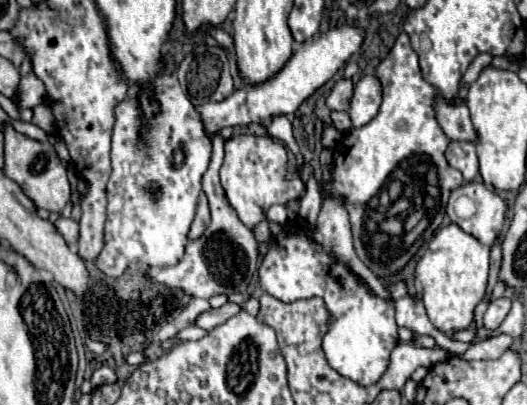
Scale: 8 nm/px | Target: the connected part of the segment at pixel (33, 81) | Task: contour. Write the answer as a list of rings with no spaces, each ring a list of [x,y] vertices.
[[[28,55],[22,65],[20,65],[20,97],[18,97],[18,107],[24,109],[24,107],[30,107],[34,109],[36,105],[44,103],[44,97],[46,97],[46,87],[44,83],[36,77],[34,69],[32,69],[32,55]]]

